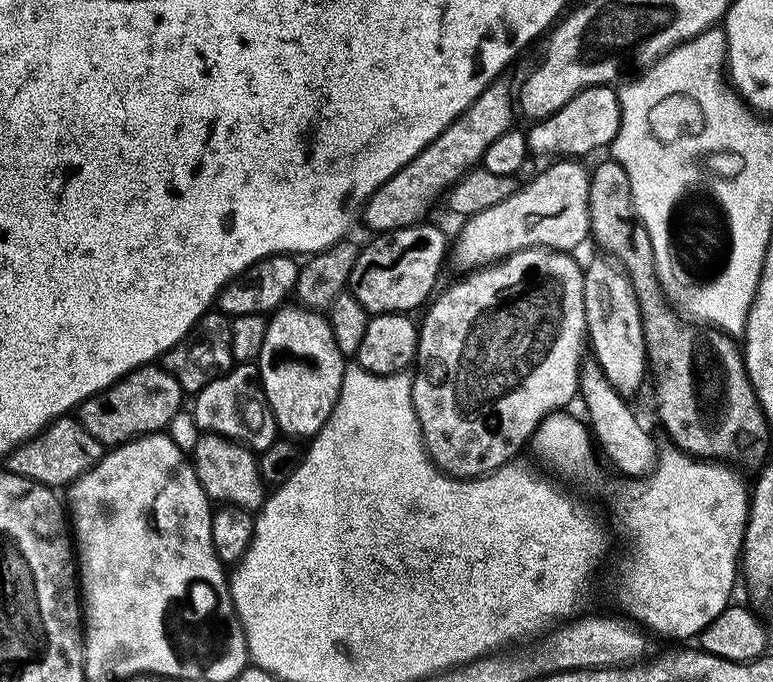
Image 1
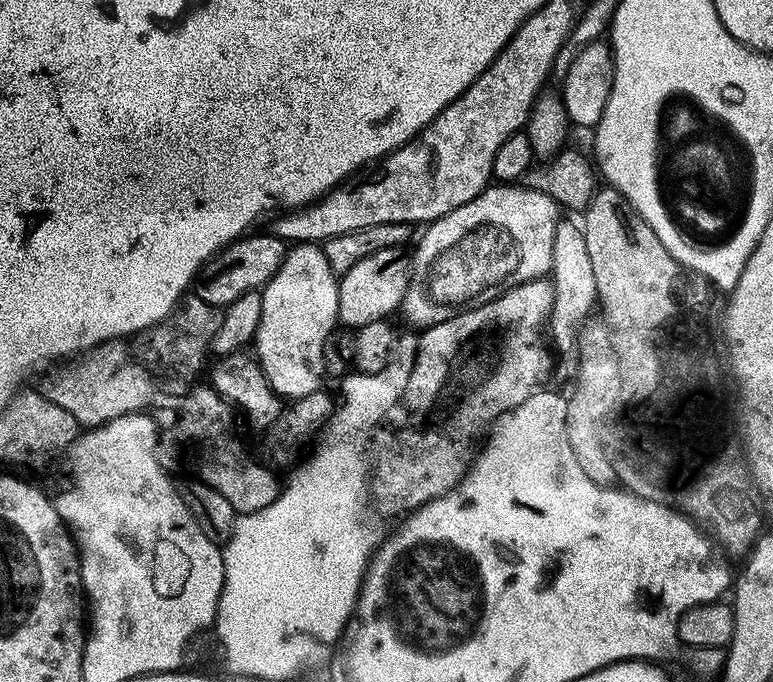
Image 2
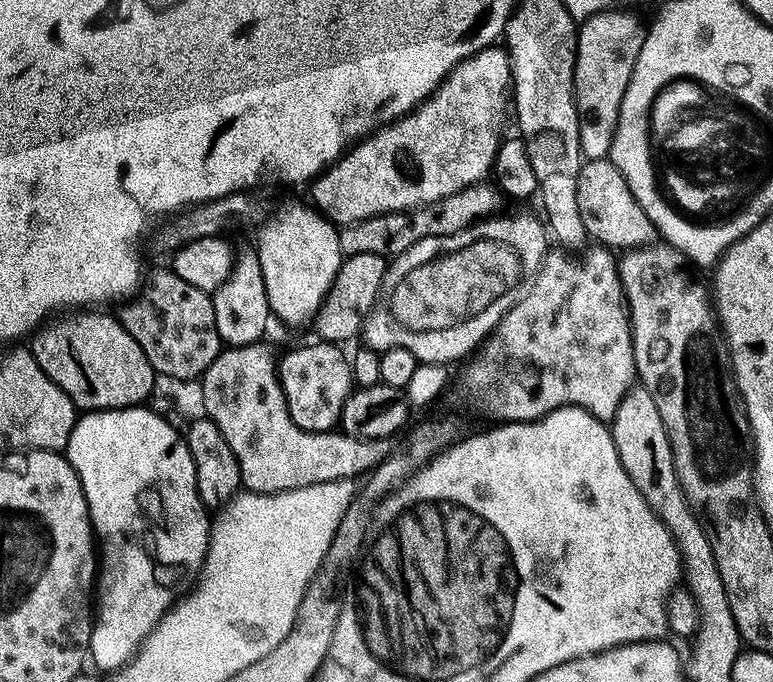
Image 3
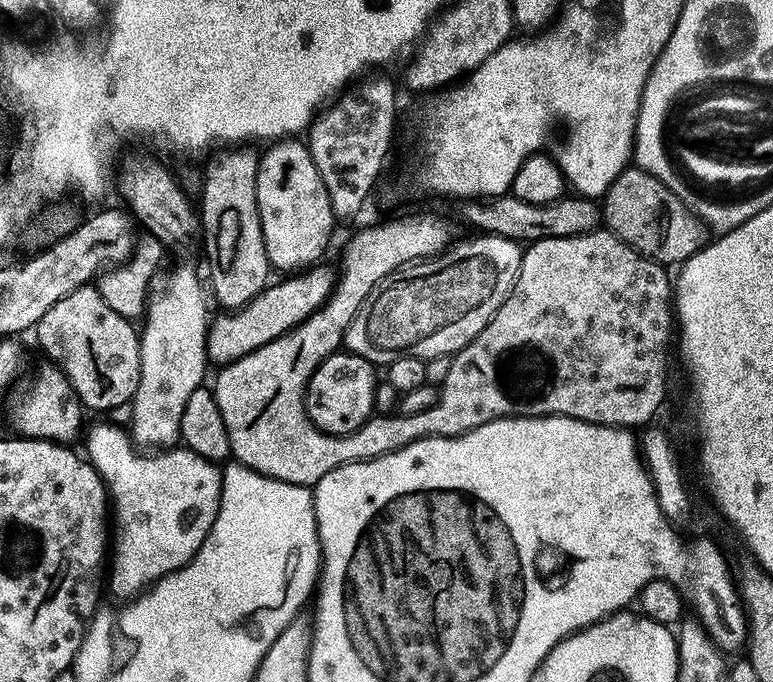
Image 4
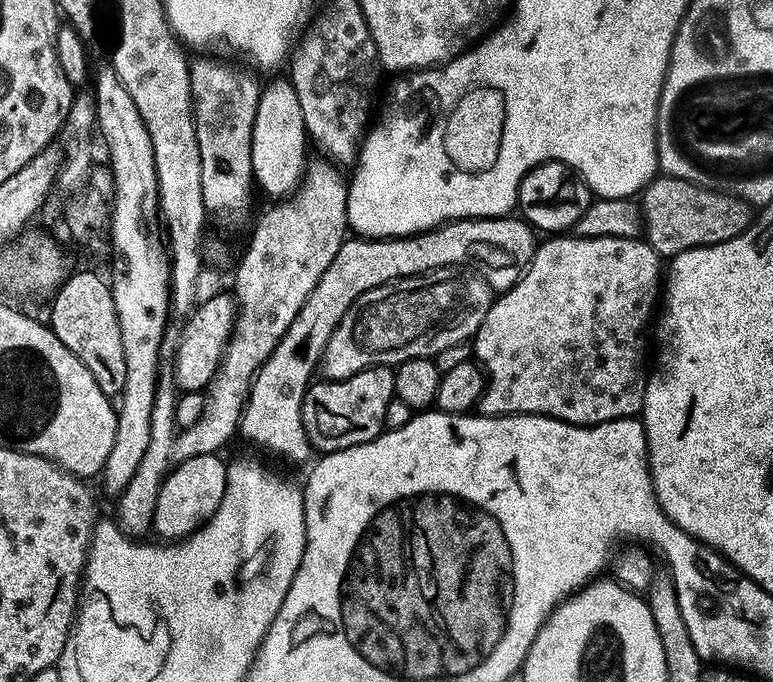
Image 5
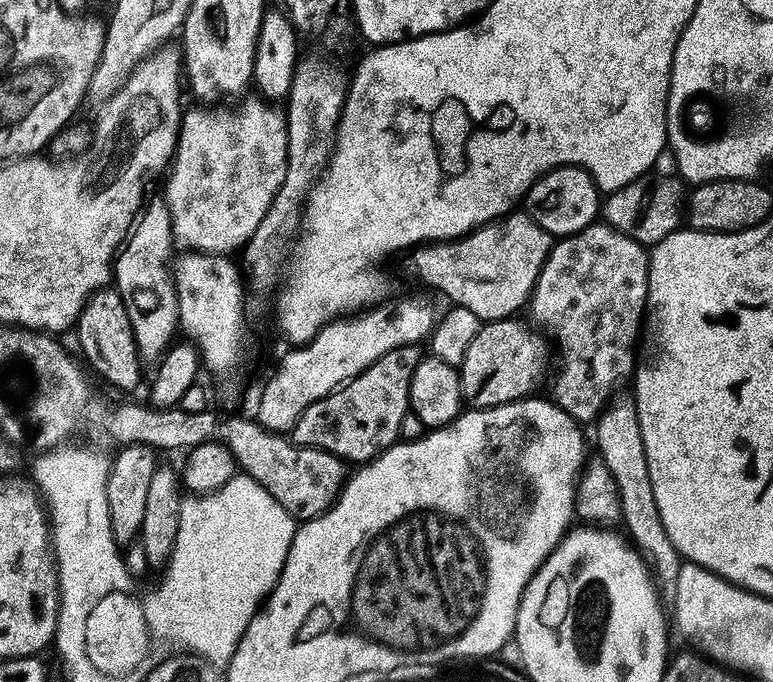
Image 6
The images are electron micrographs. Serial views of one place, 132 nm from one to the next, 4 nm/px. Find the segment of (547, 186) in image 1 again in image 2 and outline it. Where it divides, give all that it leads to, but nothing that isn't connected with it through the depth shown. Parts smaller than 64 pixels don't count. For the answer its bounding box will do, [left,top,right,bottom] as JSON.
[402,186,562,330]

